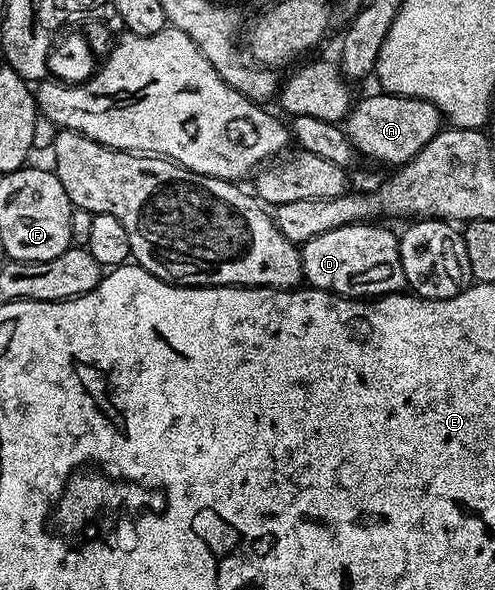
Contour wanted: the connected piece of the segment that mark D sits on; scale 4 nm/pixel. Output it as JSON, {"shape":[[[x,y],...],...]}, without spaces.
{"shape":[[[385,224],[344,226],[307,240],[300,247],[304,281],[314,290],[329,290],[342,298],[358,300],[402,293],[407,283],[399,260],[399,238],[381,225]]]}

